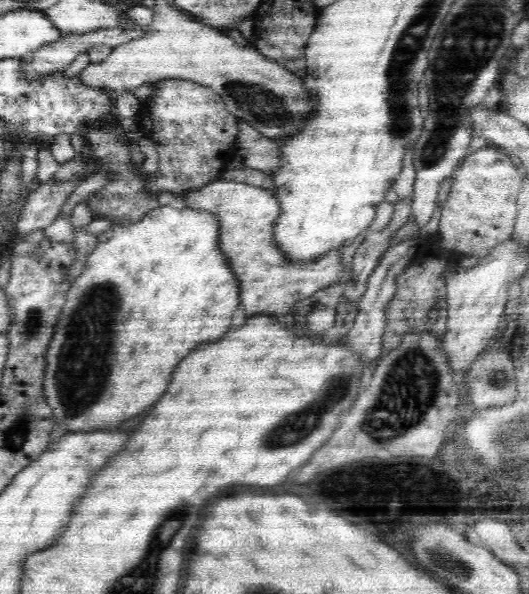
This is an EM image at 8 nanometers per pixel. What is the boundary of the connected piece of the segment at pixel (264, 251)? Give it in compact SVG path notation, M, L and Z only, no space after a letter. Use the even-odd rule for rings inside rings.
M213 180L200 188L195 188L187 193L183 193L185 205L193 209L208 211L212 213L218 221L220 227L219 244L221 253L226 257L229 267L232 267L240 287L241 309L251 317L251 315L273 315L281 319L289 309L308 295L319 291L321 288L332 286L333 284L344 285L350 282L351 265L342 263L342 249L333 249L327 255L317 259L317 261L290 261L286 259L276 246L274 238L274 221L280 214L280 205L273 192L249 185L247 183L237 183L229 180Z

